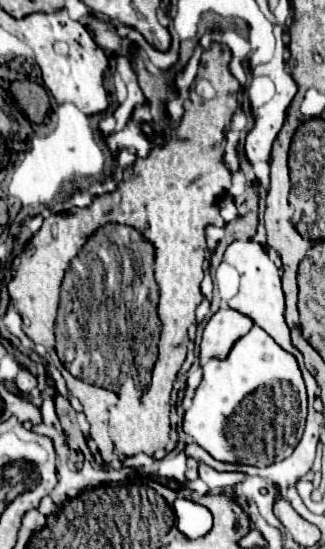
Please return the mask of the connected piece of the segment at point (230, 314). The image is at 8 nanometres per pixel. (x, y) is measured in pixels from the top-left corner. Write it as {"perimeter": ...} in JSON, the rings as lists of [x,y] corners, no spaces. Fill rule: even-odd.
{"perimeter":[[[220,309],[218,313],[212,315],[212,319],[204,329],[202,343],[200,343],[200,357],[206,357],[206,359],[226,357],[234,341],[244,337],[252,325],[254,323],[246,315],[234,309]]]}

